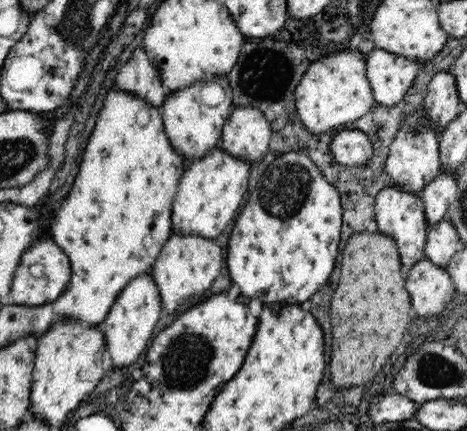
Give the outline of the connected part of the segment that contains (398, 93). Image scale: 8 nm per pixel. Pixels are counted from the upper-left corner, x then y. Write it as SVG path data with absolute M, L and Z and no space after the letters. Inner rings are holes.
M372 49L366 55L366 77L376 104L398 104L412 86L421 65L382 49Z

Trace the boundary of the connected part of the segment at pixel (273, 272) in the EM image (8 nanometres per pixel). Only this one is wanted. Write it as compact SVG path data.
M287 152L266 167L228 240L230 282L240 288L240 299L260 300L263 305L298 305L310 300L336 266L344 203L334 184L324 179L304 153Z

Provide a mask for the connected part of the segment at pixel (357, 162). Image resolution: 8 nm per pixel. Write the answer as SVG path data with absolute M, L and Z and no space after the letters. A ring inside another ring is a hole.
M346 130L338 132L330 145L336 163L356 168L370 162L373 154L373 144L364 132Z

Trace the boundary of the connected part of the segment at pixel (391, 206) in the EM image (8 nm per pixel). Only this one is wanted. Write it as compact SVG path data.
M396 185L380 188L375 196L375 224L376 231L382 235L390 235L396 243L402 269L414 266L425 258L424 246L427 240L426 217L420 194L412 195L398 189Z

